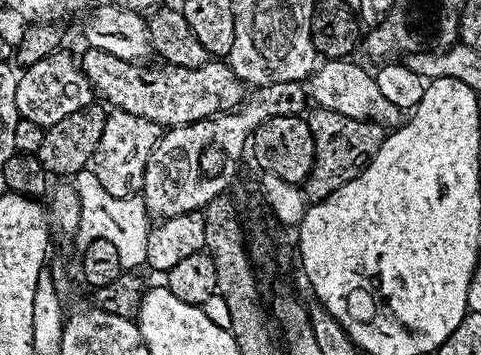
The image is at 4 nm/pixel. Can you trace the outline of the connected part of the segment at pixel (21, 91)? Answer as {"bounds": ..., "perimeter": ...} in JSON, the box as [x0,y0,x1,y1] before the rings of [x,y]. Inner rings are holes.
{"bounds":[17,49,93,128],"perimeter":[[[63,49],[52,52],[32,67],[26,68],[17,81],[17,109],[19,118],[28,119],[43,128],[57,125],[61,117],[77,113],[77,109],[88,107],[93,102],[93,88],[83,73],[82,66]]]}

